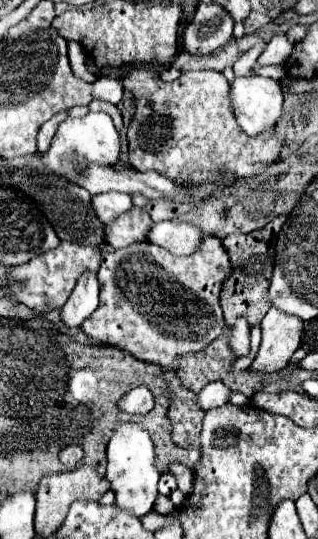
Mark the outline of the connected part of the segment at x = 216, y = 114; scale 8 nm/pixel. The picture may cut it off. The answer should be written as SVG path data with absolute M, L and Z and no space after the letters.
M131 68L123 80L125 80L125 90L129 90L135 96L135 106L137 106L137 112L127 132L129 164L133 170L161 172L163 176L177 180L177 184L209 184L209 180L213 180L217 172L233 172L237 180L255 178L257 174L273 166L281 156L285 142L277 134L277 126L267 128L259 136L251 136L251 138L237 126L227 98L229 82L221 72L211 72L211 70L181 72L177 80L165 82L153 70Z

